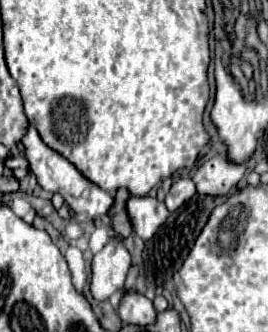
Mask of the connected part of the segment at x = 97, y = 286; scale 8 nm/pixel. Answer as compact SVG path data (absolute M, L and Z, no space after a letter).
M118 235L110 237L110 241L104 245L102 251L94 255L92 261L92 297L98 301L106 301L112 293L120 291L124 287L130 265L132 261L128 249L124 247L124 241Z

